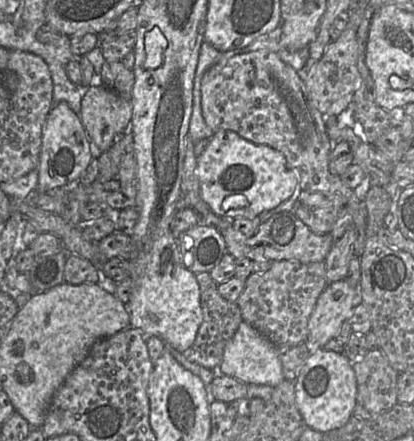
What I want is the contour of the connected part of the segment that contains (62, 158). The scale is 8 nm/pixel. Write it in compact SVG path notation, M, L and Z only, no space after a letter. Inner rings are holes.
M61 101L52 108L42 128L42 143L38 165L37 193L65 185L74 185L92 160L90 141L81 118Z

